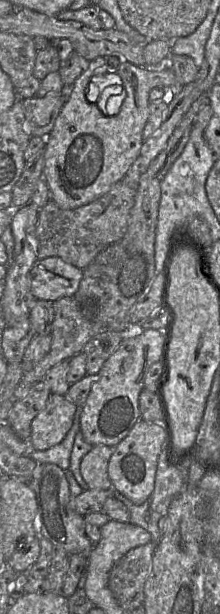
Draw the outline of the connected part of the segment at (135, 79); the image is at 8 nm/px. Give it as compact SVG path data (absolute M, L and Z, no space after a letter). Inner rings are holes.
M104 56L97 57L94 60L86 63L86 68L83 71L83 73L76 79L73 86L67 90L66 101L58 117L56 118L55 124L54 124L54 127L51 133L46 138L46 146L44 149L45 163L44 163L44 168L43 168L43 178L45 179L48 185L48 188L51 192L51 199L58 205L58 207L64 210L69 210L69 209L75 209L75 208L84 206L86 204L89 204L93 202L94 200L98 199L99 197L103 196L104 194L106 194L115 183L121 181L124 178L127 171L129 170L129 168L131 167L131 165L134 163L134 161L139 155L139 152L140 152L140 149L143 143L143 130L149 118L149 106L151 103L149 99L149 92L151 89L157 86L165 86L169 89L178 89L184 85L178 84L176 75L174 71L170 68L169 64L162 66L162 67L148 68L148 67L139 67L129 61L124 60L121 62L118 69L116 69L110 65L109 60L105 58ZM114 85L123 85L126 91L126 97L122 103L119 113L114 116L109 116L109 115L104 114L98 108L97 101L98 101L98 97L101 95L101 93L104 91L105 88L111 87Z

